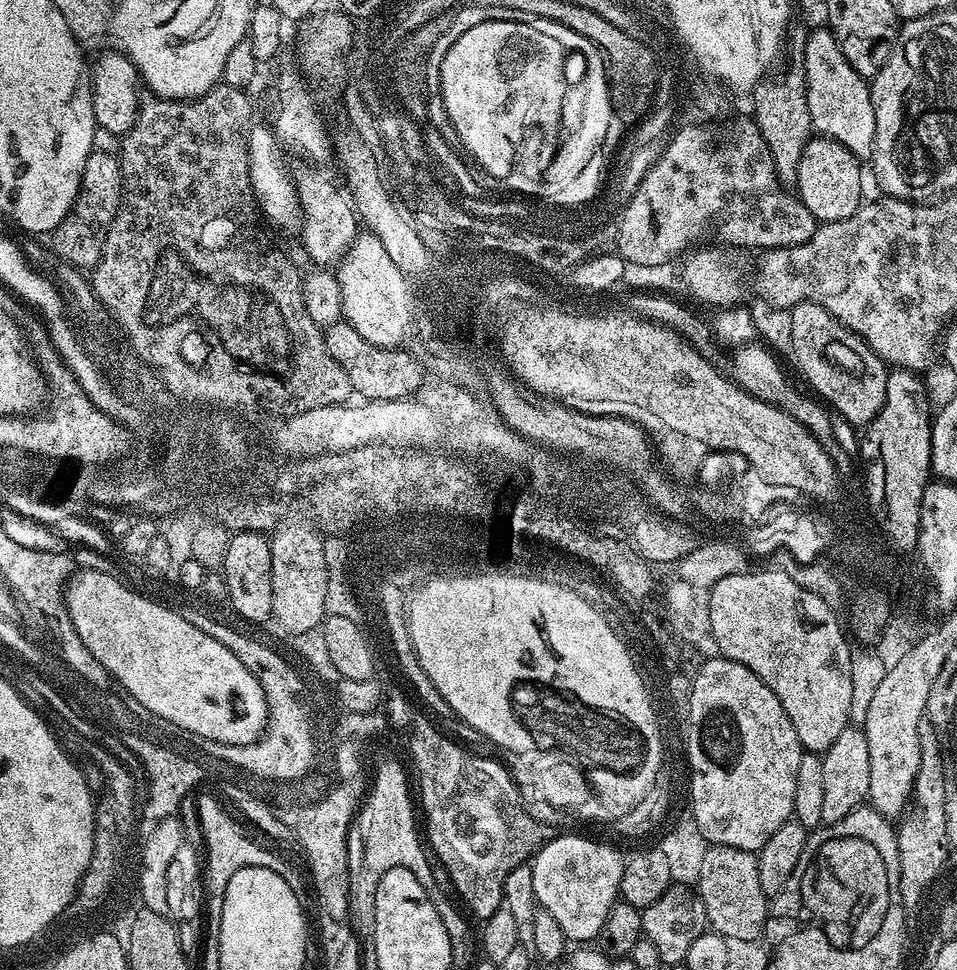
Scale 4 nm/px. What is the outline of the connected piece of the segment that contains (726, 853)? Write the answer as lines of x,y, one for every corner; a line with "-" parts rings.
721,844
708,846
694,887
706,906
706,918
711,931
717,932
729,942
739,942
742,939
759,941
763,937
770,898
762,890
762,882
758,882
755,852

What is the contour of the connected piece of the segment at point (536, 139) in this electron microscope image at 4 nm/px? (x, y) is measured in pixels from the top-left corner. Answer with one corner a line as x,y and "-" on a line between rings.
491,20
490,22
482,22
478,26
474,26
470,30
466,30
466,34
462,34
462,38
458,38
458,42
454,42
454,46
450,46
450,50
446,54
446,58
442,62
440,76
440,92
442,103
446,106
446,110
450,114
450,122
454,122
454,130
458,130
458,134
464,143
464,151
470,157
476,159
475,163
483,168
489,177
492,176
496,182
501,182
508,174
519,174
521,176
534,177
535,174
544,176
548,170
553,167
553,157
556,155
557,149
552,144
552,136
561,139
562,121
564,114
562,112
563,96
570,92
570,86
564,81
564,58
566,48
563,48
554,37
548,32
543,32
535,23
529,22
502,22
501,20

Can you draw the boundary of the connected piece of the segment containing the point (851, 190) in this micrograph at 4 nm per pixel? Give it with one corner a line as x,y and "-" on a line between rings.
819,134
813,135
802,150
802,159
798,161
798,178
794,188
800,201
814,214
818,222
845,220
860,209
860,168
861,161
856,159
846,146
834,142

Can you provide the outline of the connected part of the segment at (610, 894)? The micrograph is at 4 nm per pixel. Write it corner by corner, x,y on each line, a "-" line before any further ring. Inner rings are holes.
559,836
549,840
531,861
536,903
539,907
550,910
550,915
562,925
562,934
566,934
568,941
592,942
599,937
610,910
618,903
626,860
608,844
599,844
584,836

